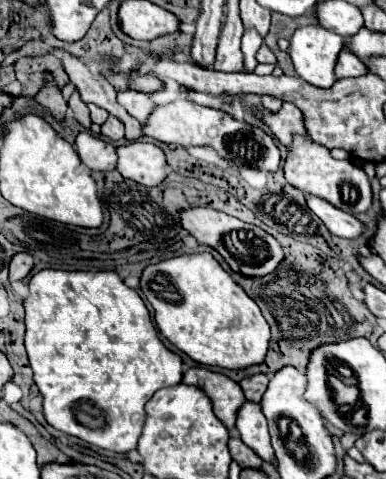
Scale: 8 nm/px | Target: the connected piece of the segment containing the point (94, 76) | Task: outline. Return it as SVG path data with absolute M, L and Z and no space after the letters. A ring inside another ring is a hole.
M57 49L57 53L61 53L61 63L71 79L71 85L79 91L83 103L93 103L103 107L109 115L117 117L123 121L125 125L125 139L127 141L137 141L141 139L141 125L137 121L131 121L131 117L127 115L127 111L115 101L117 99L117 91L113 89L113 85L97 71L95 65L85 65L81 59L69 55L63 49Z

